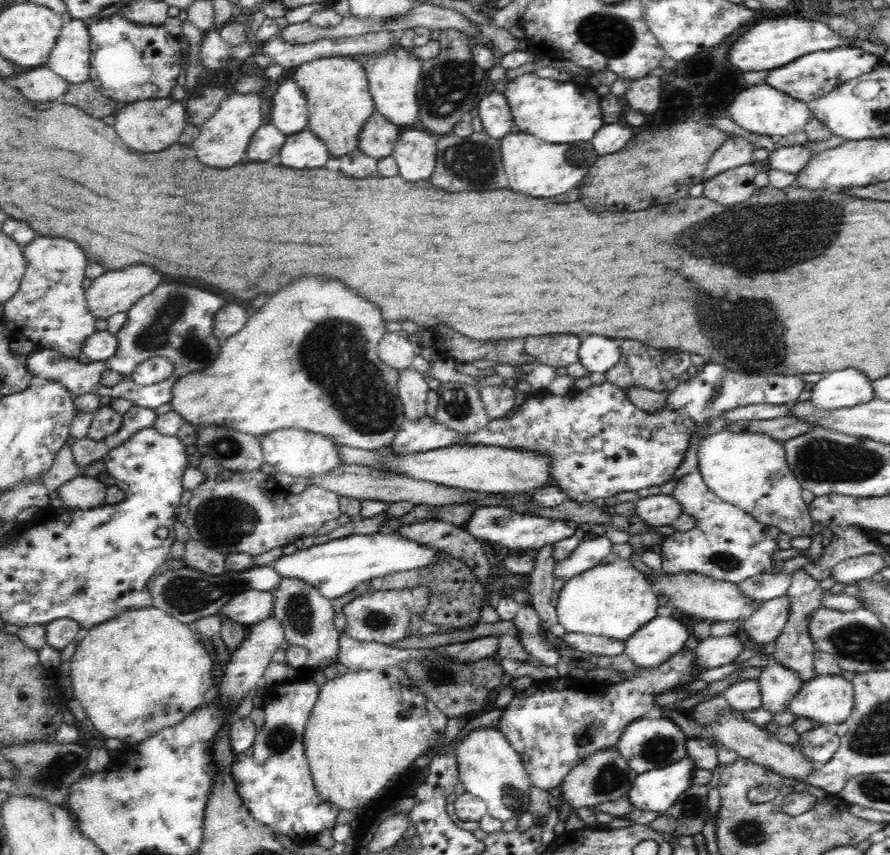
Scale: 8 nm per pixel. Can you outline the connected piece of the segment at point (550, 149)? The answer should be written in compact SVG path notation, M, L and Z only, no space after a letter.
M520 131L502 137L500 146L501 162L506 168L510 188L534 198L552 198L576 188L599 156L590 142L553 145Z

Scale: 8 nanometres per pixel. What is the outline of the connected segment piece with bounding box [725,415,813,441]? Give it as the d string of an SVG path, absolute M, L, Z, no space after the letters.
M792 415L782 416L774 420L736 420L732 422L726 431L751 431L763 432L780 441L787 441L804 434L806 430L812 430L812 425L804 419L798 419Z

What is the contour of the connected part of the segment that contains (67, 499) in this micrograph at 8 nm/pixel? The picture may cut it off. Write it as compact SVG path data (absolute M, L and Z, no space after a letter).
M82 474L68 479L57 488L57 492L64 507L85 510L104 504L106 488L98 477Z

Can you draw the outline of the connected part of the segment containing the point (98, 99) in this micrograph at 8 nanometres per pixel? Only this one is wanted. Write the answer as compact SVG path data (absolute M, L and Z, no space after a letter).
M90 80L80 84L68 85L67 94L60 102L66 102L70 106L78 106L86 114L94 118L104 118L108 114L116 112L116 101L100 94L95 84Z

